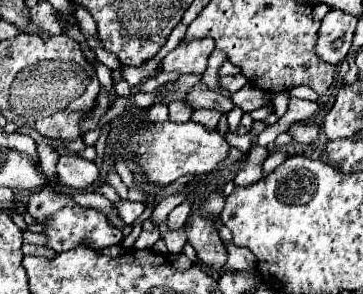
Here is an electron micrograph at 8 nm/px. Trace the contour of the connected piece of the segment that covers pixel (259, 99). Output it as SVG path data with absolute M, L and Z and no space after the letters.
M245 84L241 90L237 90L235 94L231 94L233 104L237 104L243 112L251 112L259 106L263 106L265 102L271 102L269 96L263 90L257 90L253 84Z

